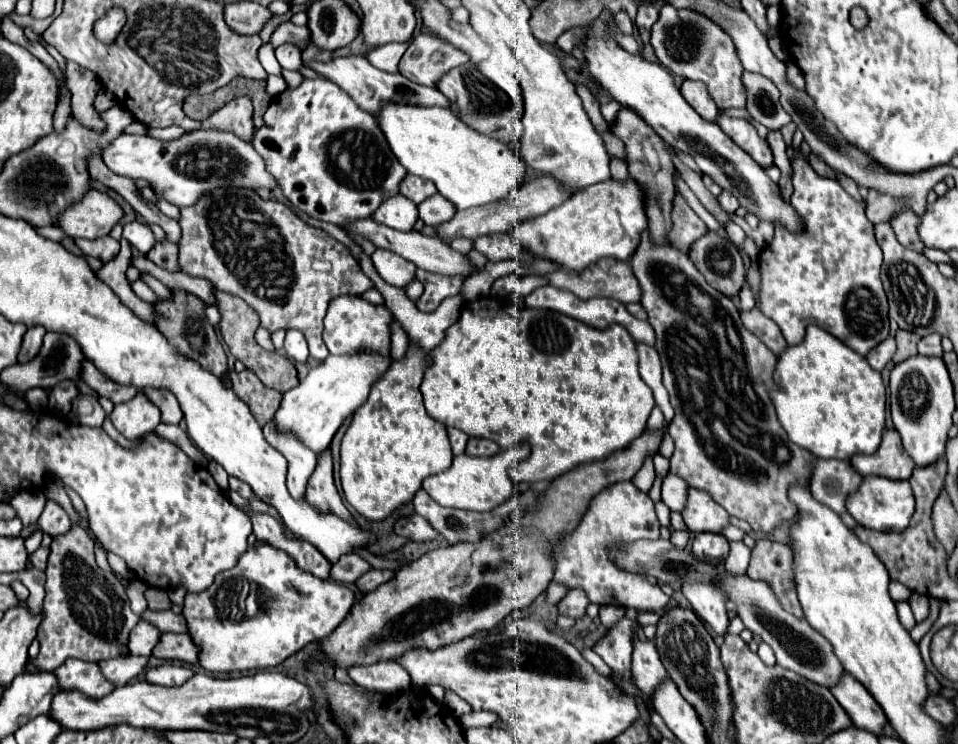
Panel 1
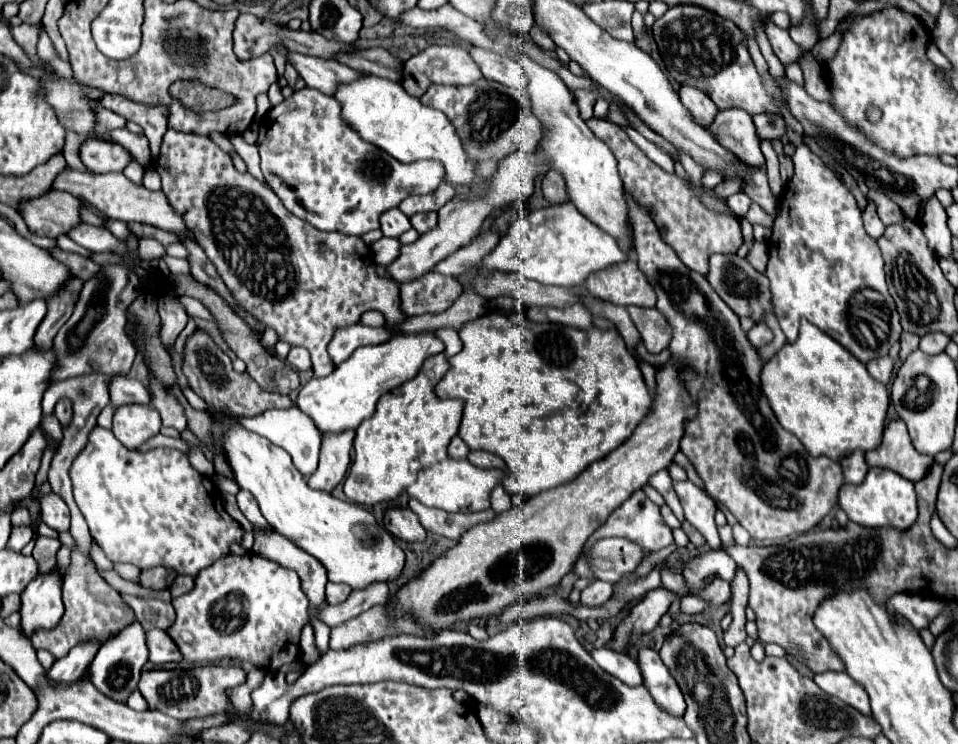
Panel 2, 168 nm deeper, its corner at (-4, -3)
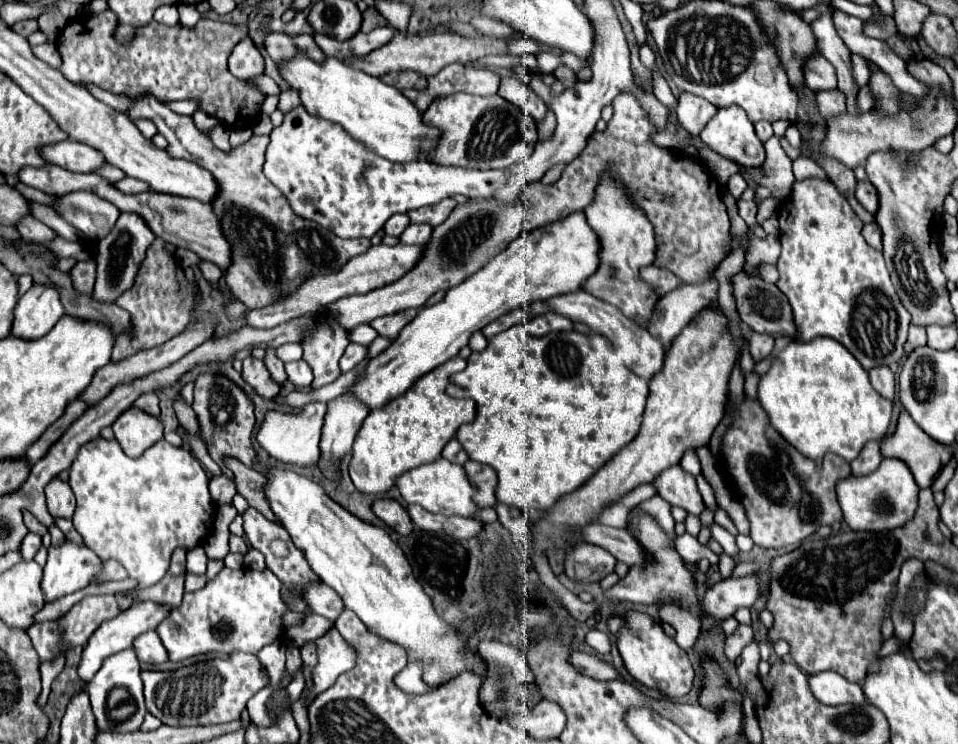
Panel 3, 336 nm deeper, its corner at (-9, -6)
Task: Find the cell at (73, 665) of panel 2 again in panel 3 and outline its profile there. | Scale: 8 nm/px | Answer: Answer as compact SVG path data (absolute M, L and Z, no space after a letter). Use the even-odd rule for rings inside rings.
M144 601L144 603L138 603L138 605L134 605L134 607L126 609L126 611L122 611L122 613L116 615L114 619L104 621L104 623L98 627L98 631L92 633L92 637L90 637L88 643L86 643L86 647L82 649L82 659L80 659L80 665L78 665L78 677L80 677L84 683L88 683L88 681L96 675L96 671L100 669L104 657L110 657L110 655L114 655L114 653L118 653L118 651L130 647L138 635L142 635L142 633L146 633L146 631L150 631L150 629L156 629L156 627L160 625L160 621L162 621L168 613L170 613L168 607L156 605L156 603L152 603L152 601Z

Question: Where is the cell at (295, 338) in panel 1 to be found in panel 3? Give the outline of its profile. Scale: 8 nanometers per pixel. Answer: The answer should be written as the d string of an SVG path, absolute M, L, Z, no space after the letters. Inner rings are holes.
M304 359L286 363L286 373L288 373L288 379L298 387L308 387L312 383L312 371L308 363L304 363Z

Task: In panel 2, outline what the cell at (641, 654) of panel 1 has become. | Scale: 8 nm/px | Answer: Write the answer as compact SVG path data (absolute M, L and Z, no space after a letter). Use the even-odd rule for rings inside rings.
M601 648L601 650L591 650L589 652L591 658L597 662L597 666L601 670L605 670L607 674L619 678L621 682L625 684L641 684L643 678L641 678L641 672L639 672L639 664L635 660L631 660L629 656L625 654L619 654L619 652L613 652L609 648Z

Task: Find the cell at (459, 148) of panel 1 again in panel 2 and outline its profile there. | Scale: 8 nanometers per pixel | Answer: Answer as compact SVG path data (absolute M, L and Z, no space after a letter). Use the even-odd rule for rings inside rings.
M361 76L349 84L339 84L333 98L341 104L341 118L349 128L353 128L361 140L385 150L399 162L415 160L437 160L443 162L447 172L447 182L453 186L471 184L475 178L475 164L467 160L451 122L443 112L429 108L395 84L379 76Z

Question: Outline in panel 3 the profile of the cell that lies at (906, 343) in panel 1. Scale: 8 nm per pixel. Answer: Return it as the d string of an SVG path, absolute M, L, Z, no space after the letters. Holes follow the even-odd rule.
M910 325L908 341L904 343L906 355L912 353L912 351L914 351L916 347L920 347L920 345L926 345L926 331L924 331L924 327L914 327L914 325Z

